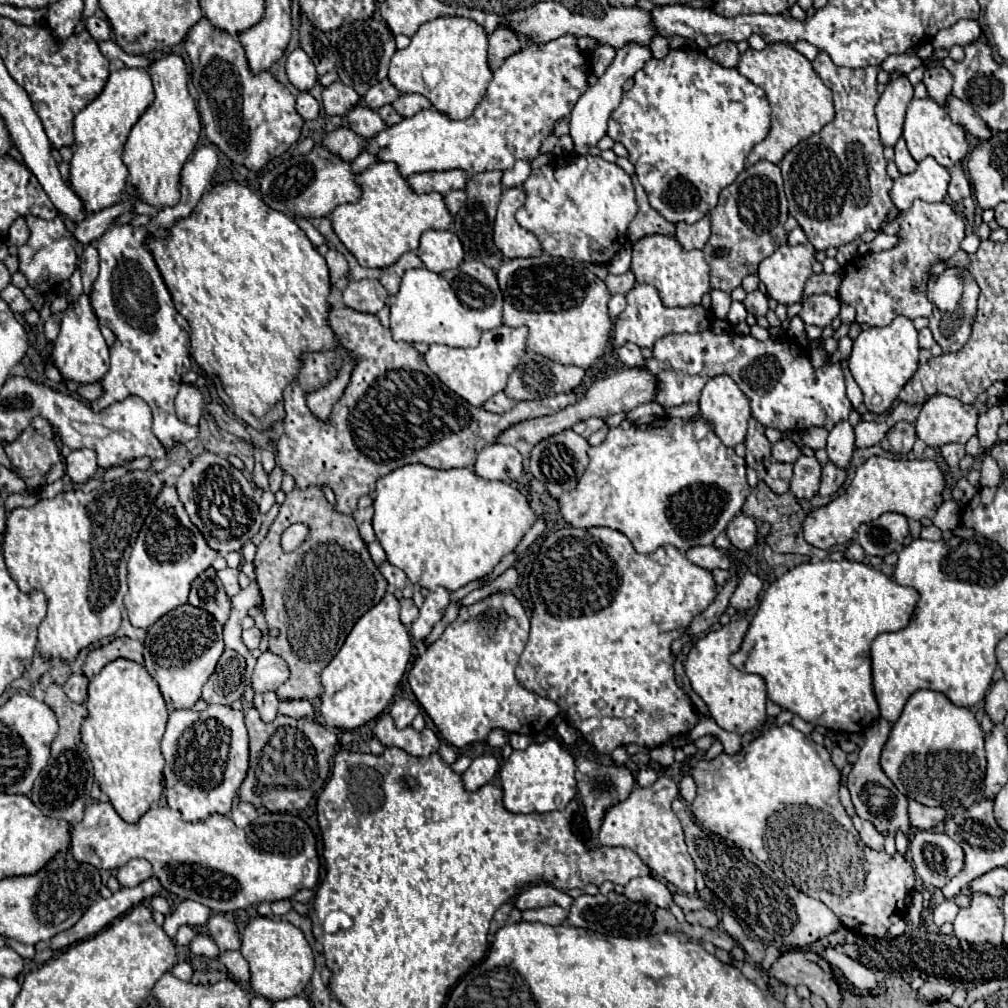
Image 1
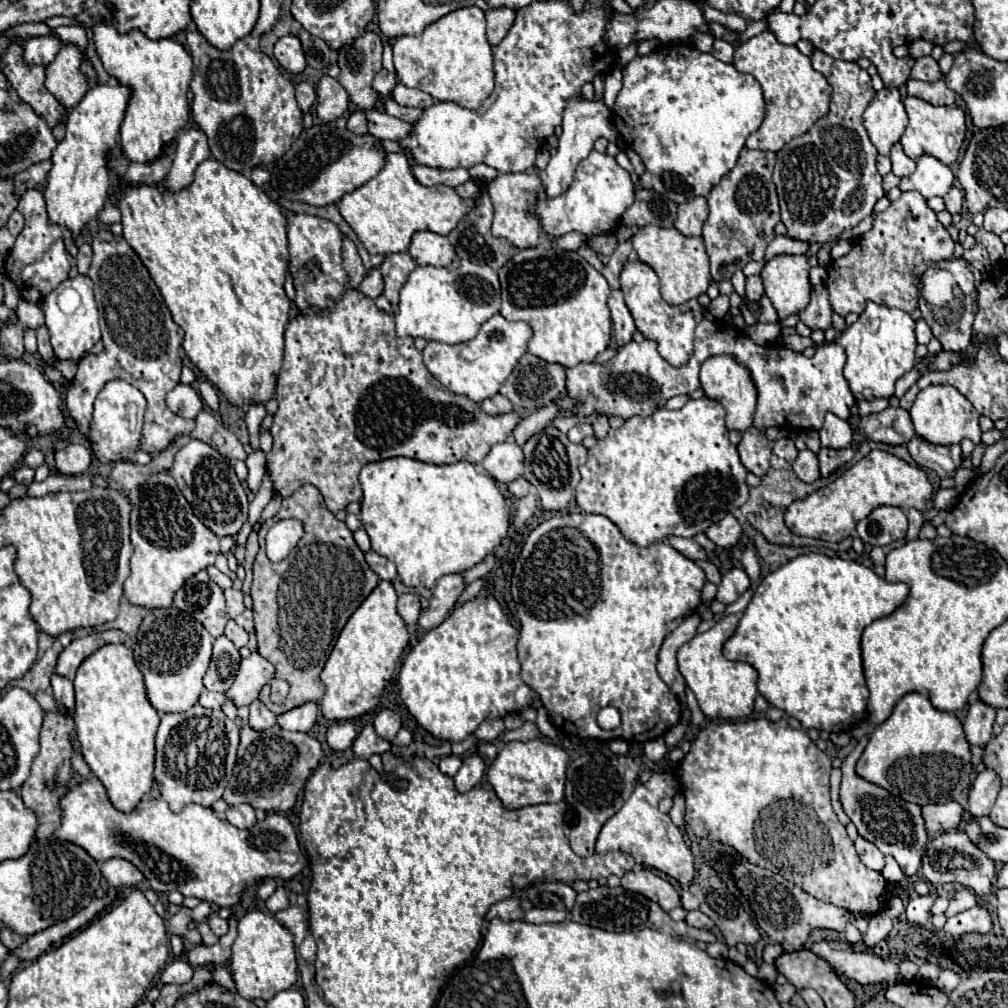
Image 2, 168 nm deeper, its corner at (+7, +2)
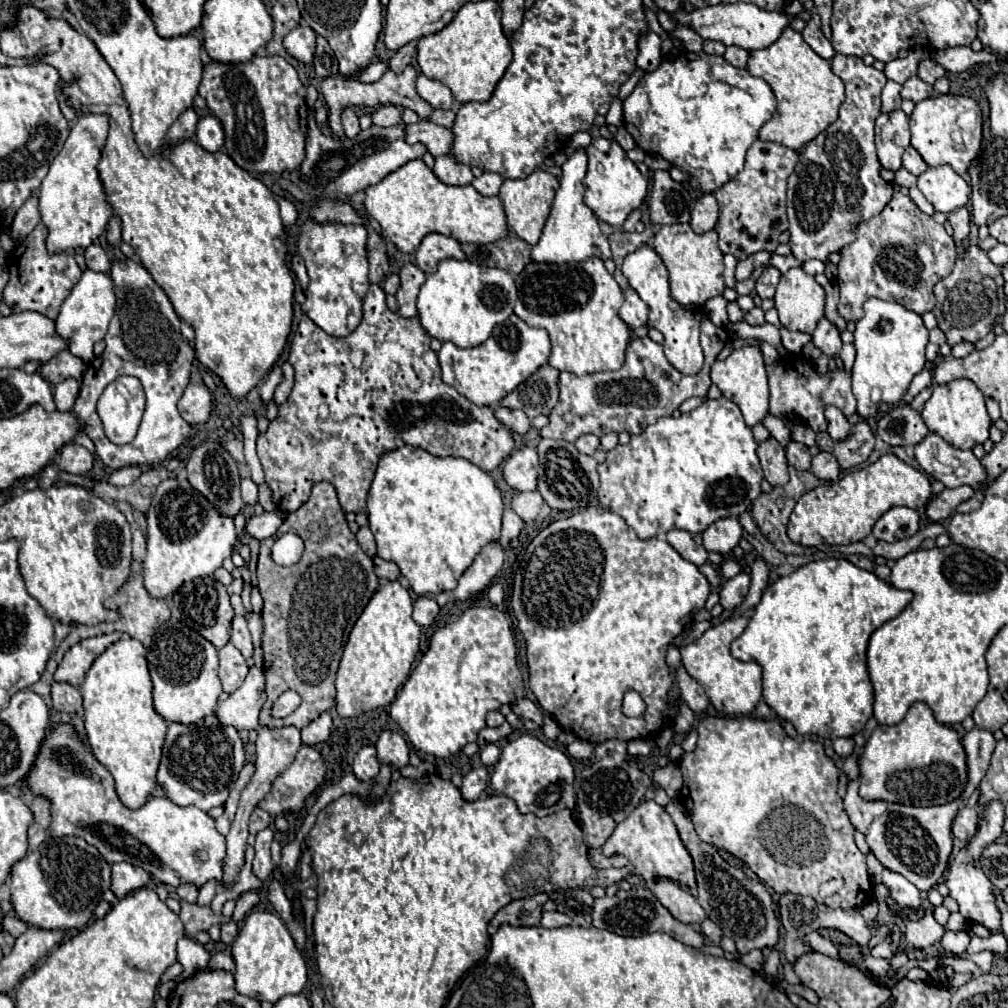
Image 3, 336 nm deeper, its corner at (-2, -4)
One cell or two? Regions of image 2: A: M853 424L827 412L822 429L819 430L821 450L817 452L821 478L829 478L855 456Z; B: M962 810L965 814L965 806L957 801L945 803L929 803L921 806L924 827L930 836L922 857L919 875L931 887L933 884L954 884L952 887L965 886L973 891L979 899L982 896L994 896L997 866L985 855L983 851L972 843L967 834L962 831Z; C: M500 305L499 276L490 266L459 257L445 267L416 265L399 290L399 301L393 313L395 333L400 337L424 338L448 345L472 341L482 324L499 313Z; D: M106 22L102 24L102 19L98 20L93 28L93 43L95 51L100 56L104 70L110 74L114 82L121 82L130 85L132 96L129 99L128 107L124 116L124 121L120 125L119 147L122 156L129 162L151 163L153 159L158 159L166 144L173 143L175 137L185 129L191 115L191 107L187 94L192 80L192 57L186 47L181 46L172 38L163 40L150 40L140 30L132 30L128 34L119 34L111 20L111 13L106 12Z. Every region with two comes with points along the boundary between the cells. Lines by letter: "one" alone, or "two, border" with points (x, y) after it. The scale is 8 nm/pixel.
A: two, border (853, 445), (850, 444), (840, 449), (821, 447)
B: two, border (961, 828), (944, 831), (930, 837)
C: one
D: one

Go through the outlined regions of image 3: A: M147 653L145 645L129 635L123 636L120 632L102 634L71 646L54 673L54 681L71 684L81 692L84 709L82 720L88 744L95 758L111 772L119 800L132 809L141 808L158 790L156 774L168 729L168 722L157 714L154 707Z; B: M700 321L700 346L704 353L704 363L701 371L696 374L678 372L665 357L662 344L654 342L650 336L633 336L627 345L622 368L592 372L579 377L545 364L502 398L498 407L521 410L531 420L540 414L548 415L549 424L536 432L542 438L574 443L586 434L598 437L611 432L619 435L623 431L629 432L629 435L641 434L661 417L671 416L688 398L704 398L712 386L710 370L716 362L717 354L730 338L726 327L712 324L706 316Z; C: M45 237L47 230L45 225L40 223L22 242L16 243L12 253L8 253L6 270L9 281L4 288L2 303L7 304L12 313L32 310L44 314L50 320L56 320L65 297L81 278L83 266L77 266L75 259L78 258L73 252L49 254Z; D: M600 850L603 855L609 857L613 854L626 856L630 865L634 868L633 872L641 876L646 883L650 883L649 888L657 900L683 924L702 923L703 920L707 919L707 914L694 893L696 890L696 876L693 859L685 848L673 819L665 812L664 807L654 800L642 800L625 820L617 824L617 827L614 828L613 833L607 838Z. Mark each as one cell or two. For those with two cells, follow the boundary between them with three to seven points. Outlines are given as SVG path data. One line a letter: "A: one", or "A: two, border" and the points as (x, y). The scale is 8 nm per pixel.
A: two, border (122, 637), (114, 641), (88, 667), (79, 688)
B: two, border (559, 370), (557, 376), (558, 398), (548, 412), (548, 415)
C: one
D: two, border (650, 883), (655, 878), (671, 879), (693, 892)

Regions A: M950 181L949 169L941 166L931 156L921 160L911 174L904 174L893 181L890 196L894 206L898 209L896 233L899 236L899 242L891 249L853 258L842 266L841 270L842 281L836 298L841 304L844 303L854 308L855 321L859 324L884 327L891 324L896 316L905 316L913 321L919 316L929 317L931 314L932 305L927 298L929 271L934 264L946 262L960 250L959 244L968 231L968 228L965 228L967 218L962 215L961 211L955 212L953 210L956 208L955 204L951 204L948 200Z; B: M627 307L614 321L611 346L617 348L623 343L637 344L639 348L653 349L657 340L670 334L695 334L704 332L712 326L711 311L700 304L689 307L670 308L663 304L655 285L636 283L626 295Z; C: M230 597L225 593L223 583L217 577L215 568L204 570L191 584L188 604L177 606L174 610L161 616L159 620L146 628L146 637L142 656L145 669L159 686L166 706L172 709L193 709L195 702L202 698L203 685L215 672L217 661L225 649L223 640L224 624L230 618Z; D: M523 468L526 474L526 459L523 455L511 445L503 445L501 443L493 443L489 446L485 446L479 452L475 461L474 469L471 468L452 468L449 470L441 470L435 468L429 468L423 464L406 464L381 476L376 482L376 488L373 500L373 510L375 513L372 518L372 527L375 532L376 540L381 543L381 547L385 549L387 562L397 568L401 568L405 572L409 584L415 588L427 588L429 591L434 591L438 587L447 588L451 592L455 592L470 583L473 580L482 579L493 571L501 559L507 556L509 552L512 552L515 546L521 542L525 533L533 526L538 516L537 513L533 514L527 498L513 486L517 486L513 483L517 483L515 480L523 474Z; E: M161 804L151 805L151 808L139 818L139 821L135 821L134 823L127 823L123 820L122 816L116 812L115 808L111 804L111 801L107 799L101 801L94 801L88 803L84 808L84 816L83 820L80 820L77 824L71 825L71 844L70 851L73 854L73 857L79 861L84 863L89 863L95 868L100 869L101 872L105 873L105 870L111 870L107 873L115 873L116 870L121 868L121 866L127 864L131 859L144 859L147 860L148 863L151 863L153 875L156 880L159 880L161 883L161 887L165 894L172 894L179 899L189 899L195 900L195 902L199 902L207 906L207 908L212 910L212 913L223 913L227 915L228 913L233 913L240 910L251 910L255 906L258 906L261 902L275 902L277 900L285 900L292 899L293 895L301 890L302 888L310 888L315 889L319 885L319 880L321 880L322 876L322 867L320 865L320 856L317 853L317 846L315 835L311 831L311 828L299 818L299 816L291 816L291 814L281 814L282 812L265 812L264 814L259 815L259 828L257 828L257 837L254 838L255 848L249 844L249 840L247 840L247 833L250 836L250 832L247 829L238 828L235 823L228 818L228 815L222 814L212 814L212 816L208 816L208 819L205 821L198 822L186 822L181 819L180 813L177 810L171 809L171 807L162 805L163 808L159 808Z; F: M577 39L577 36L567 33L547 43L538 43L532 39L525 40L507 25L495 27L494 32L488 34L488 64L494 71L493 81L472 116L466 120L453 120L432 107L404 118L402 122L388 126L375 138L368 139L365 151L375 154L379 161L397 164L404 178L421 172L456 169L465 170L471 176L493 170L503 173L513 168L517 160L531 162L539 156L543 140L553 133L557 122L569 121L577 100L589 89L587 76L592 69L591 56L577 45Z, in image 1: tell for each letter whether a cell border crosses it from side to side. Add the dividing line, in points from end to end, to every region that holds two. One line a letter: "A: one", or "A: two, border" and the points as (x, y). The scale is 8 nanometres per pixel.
A: two, border (947, 200), (932, 202), (916, 198), (906, 210), (898, 213)
B: one
C: two, border (188, 604), (190, 603), (208, 611), (223, 625)
D: two, border (474, 469), (484, 479), (513, 482)
E: one
F: two, border (525, 40), (524, 44), (517, 51), (512, 52), (493, 70)

